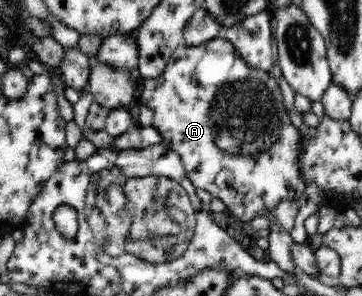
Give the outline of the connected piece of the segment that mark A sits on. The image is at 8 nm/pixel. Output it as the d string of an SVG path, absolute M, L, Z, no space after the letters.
M226 38L210 39L197 46L178 46L160 75L144 79L139 100L153 109L151 127L181 157L195 189L204 189L225 204L232 225L236 225L234 221L251 225L256 217L275 215L280 203L299 200L306 189L300 158L304 155L303 129L296 128L287 113L280 83L284 79L249 66Z

